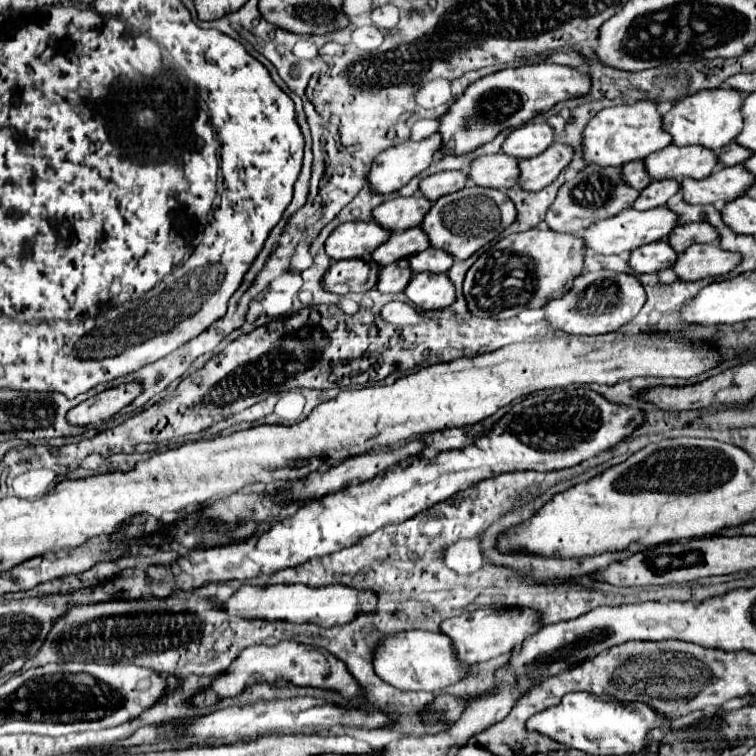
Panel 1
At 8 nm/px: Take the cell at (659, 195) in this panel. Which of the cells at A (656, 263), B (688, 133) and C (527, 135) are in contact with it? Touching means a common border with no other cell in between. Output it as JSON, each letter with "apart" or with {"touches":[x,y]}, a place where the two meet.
{"A":"apart","B":"apart","C":"apart"}

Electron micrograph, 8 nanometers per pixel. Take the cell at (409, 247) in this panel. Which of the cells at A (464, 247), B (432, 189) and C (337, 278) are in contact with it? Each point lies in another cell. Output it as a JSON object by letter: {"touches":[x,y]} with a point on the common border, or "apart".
{"A":{"touches":[426,235]},"B":"apart","C":{"touches":[376,261]}}

